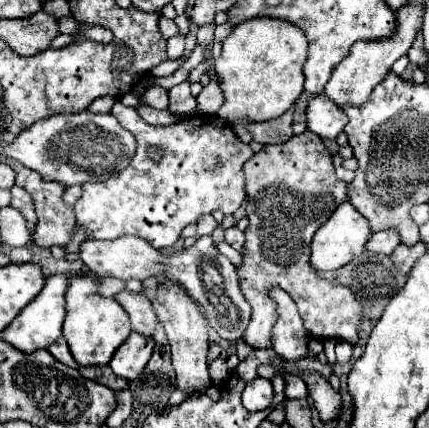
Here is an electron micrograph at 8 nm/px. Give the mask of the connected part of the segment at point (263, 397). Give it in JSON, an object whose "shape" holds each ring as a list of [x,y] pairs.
{"shape":[[[256,378],[242,392],[242,404],[250,412],[260,411],[270,406],[273,400],[273,388],[270,380]]]}

